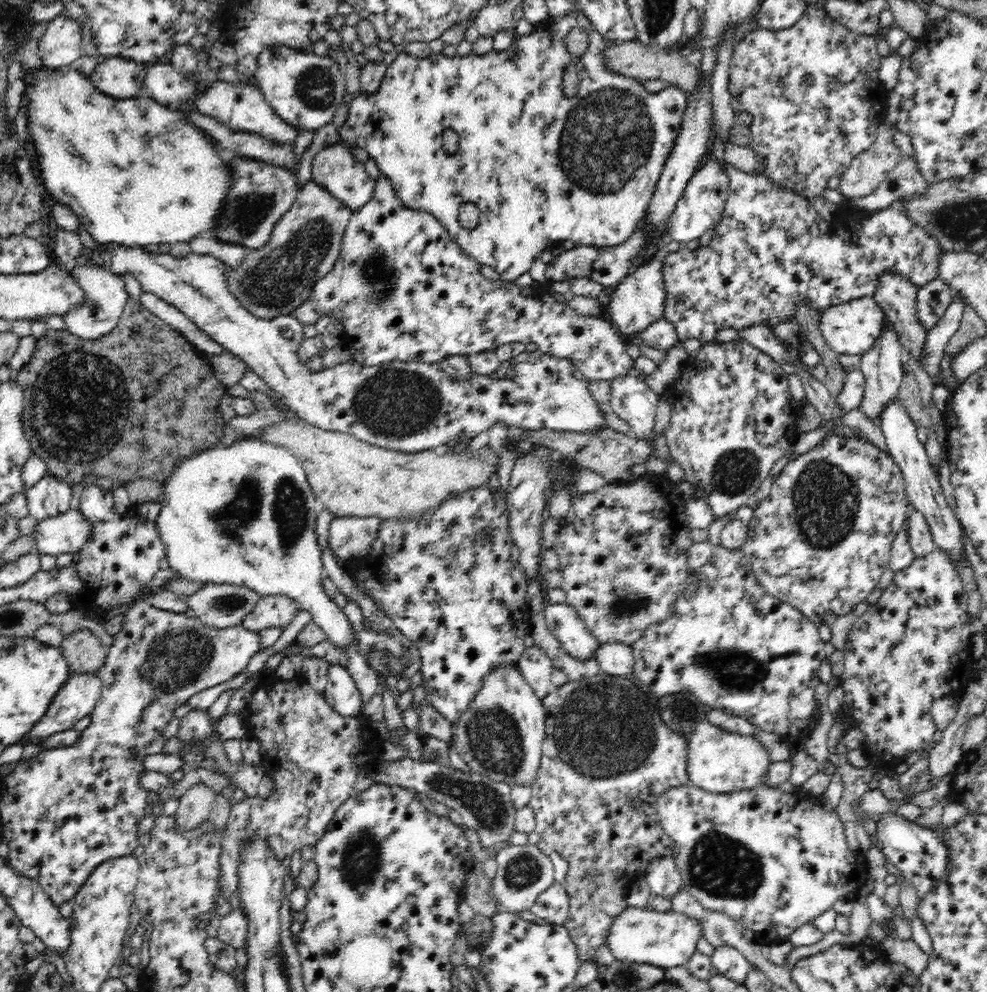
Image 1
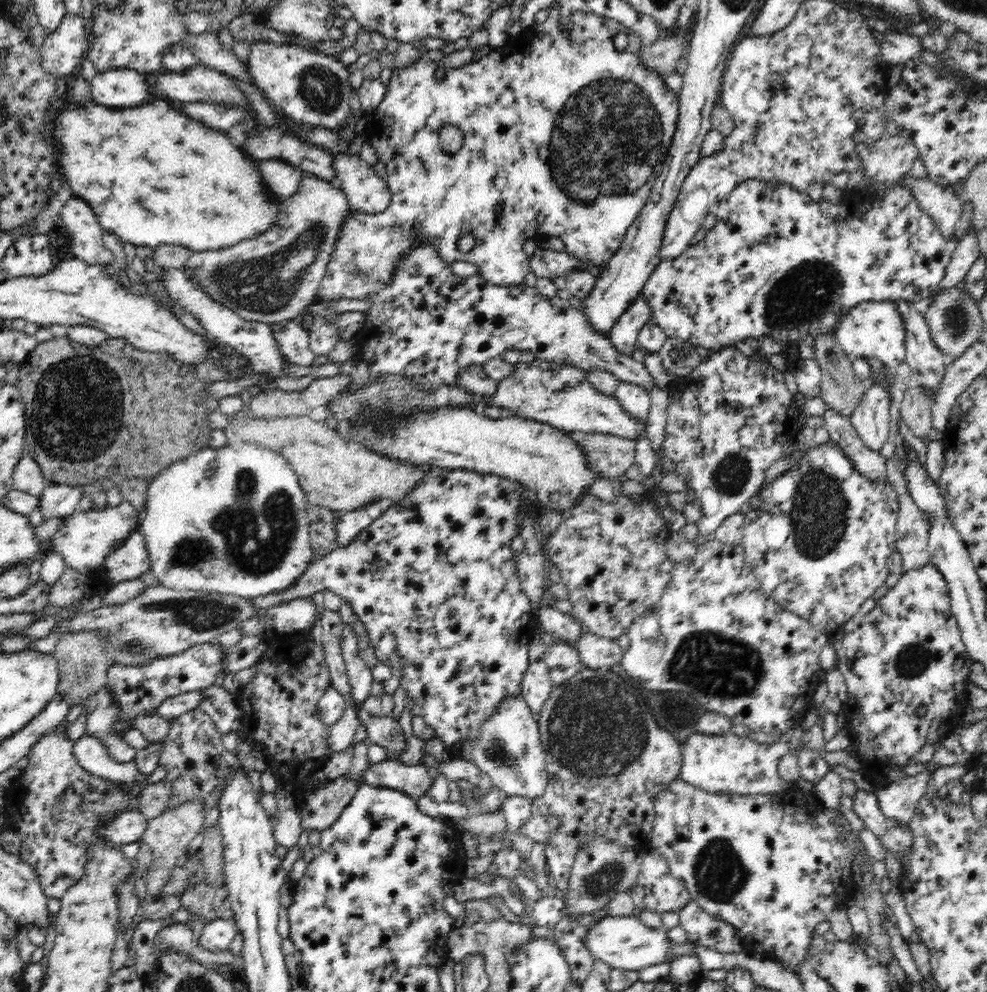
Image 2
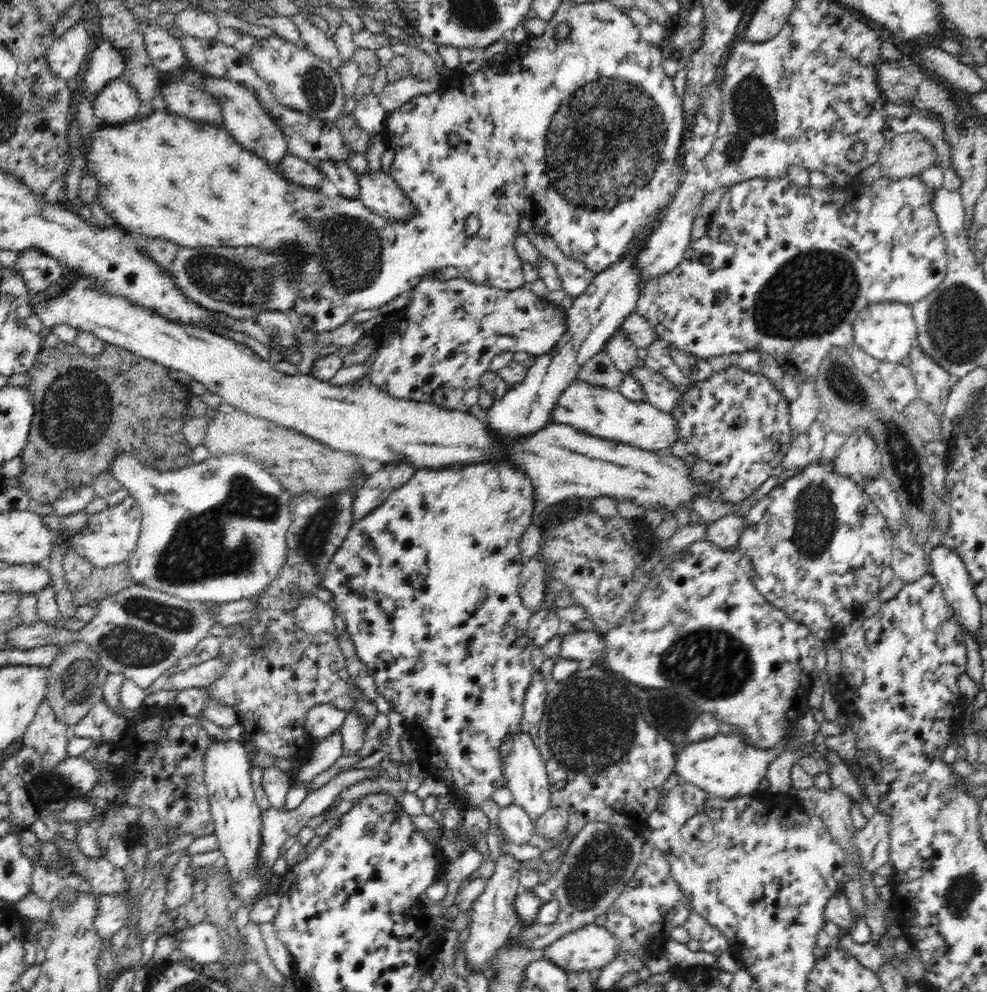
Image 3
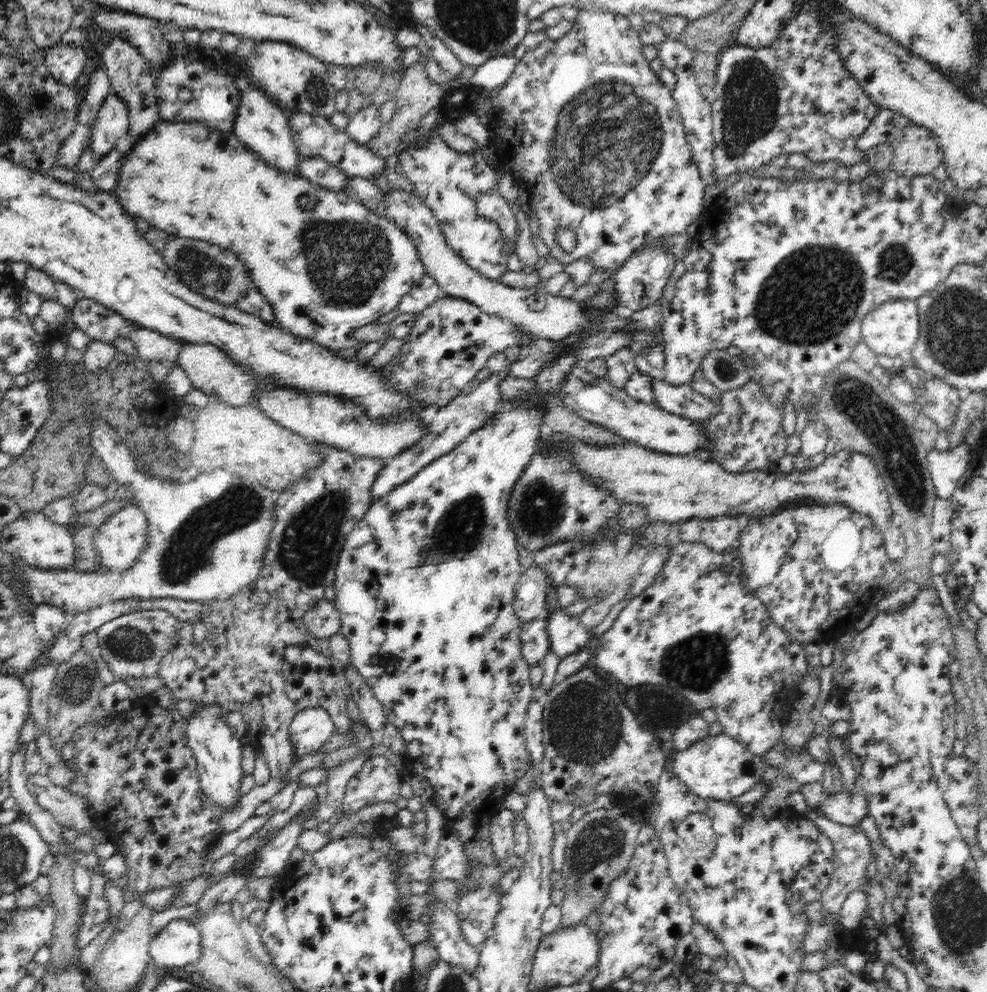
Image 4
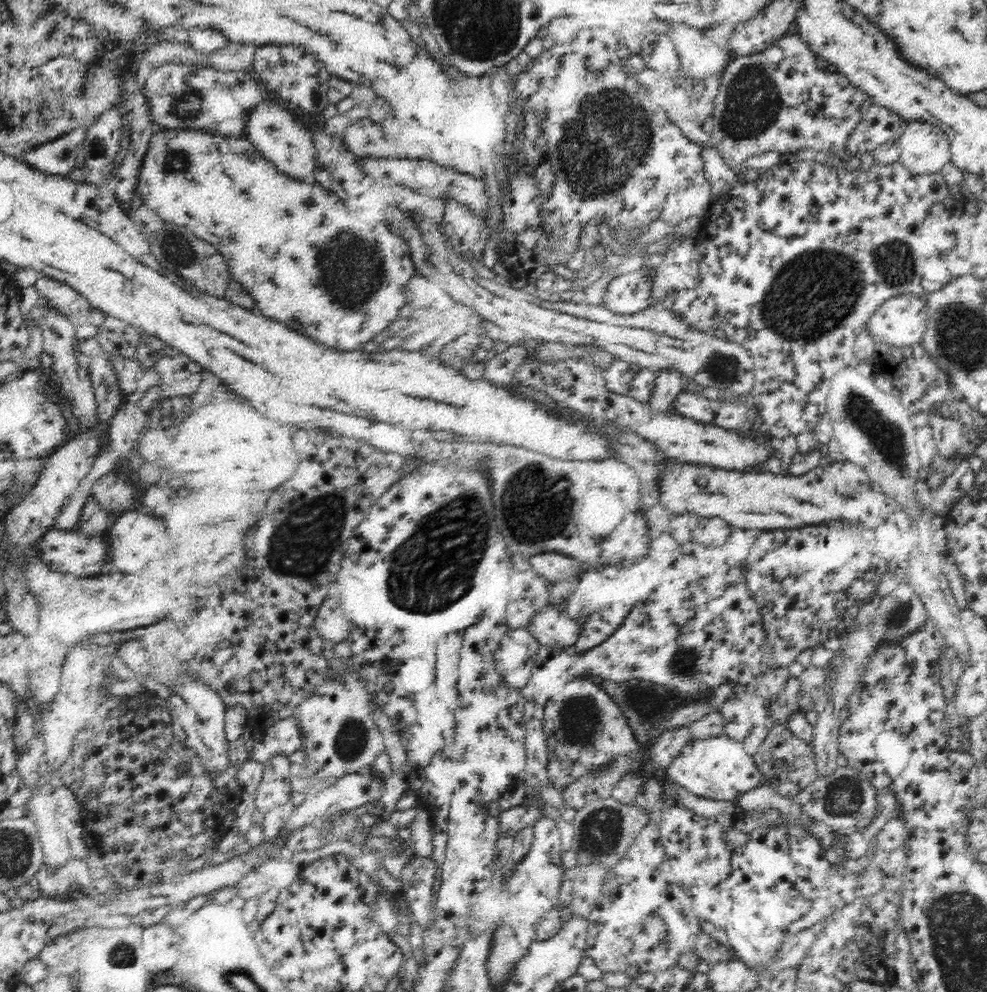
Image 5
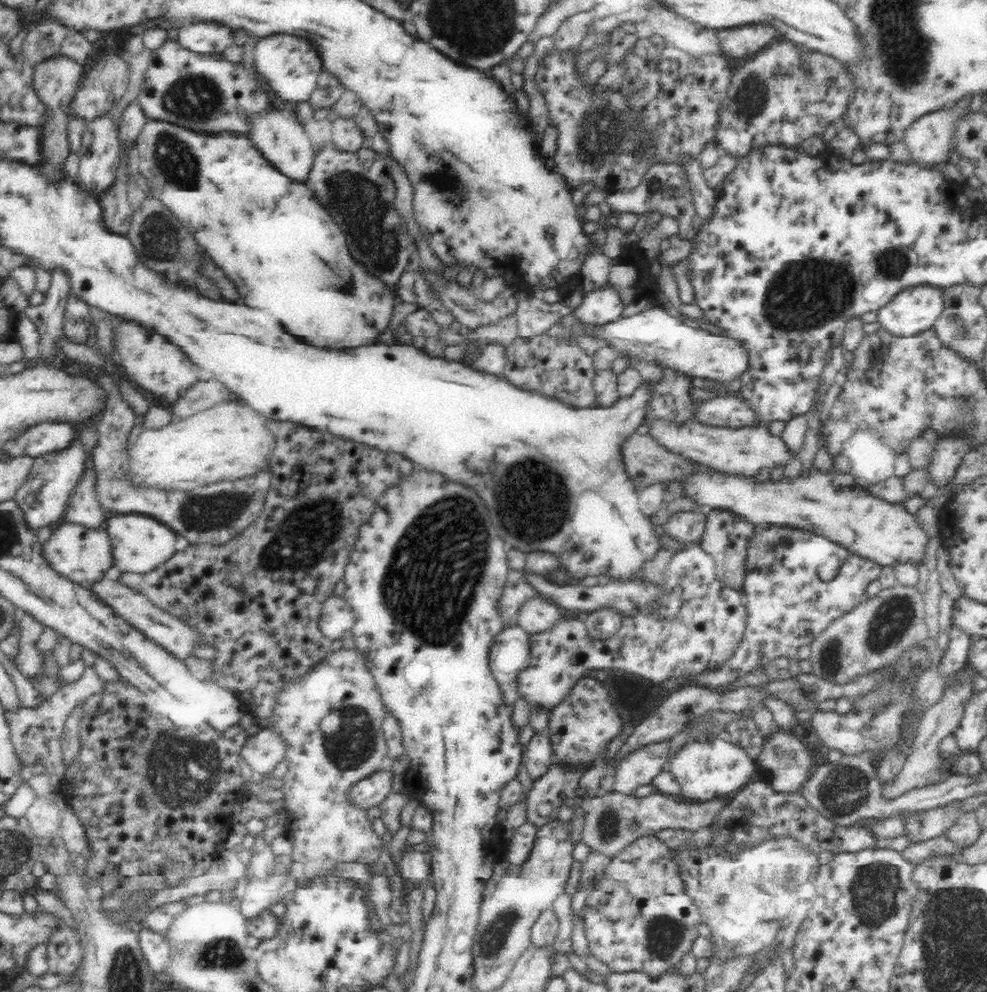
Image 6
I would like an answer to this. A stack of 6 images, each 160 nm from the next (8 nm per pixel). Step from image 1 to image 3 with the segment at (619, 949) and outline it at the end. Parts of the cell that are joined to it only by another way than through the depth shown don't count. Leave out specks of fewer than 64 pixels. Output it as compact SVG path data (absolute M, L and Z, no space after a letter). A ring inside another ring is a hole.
M587 924L548 944L541 950L542 959L562 968L567 975L602 969L618 950L618 941L610 936L604 925Z

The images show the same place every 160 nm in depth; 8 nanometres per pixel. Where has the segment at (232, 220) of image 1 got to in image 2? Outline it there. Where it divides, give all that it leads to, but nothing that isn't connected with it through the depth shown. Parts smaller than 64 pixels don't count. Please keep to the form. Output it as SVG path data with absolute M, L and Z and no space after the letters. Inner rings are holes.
M278 159L259 160L257 168L259 168L263 181L267 184L267 189L279 202L285 202L296 194L306 175L296 165Z

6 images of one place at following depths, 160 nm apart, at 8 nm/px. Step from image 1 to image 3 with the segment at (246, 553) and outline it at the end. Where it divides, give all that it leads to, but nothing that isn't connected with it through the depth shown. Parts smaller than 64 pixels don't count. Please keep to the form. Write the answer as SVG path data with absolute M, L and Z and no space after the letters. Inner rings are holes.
M125 451L114 456L110 472L128 489L129 497L136 500L143 515L136 549L126 562L132 584L188 601L229 603L256 597L280 573L288 555L286 536L292 523L292 494L244 453L209 456L199 464L188 463L162 472L146 467L130 451Z

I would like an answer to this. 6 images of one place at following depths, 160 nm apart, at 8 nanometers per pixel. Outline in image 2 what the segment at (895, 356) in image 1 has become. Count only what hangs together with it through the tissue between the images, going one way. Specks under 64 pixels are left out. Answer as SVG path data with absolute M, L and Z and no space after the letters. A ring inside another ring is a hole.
M883 380L883 385L872 385L865 392L860 404L850 414L852 427L856 429L860 439L864 444L874 452L880 452L886 440L888 440L888 423L890 422L890 391L886 389L886 380Z

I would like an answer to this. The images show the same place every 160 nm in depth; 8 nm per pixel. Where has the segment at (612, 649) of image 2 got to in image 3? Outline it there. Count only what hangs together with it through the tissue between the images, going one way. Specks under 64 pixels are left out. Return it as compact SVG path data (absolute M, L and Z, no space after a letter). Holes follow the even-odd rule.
M572 625L563 626L559 656L578 663L590 661L601 664L604 656L603 636L596 631L576 630Z

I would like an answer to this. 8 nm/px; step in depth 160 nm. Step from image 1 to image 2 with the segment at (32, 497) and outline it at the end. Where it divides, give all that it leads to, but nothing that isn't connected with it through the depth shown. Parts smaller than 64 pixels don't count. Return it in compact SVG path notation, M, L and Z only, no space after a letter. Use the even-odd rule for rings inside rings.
M69 485L45 486L39 500L39 508L45 519L66 519L79 511L79 503L83 492L78 487Z

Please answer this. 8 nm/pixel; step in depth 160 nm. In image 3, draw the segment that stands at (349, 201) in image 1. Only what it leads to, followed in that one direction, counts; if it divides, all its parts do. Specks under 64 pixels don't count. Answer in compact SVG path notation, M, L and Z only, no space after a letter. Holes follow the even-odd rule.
M383 171L359 175L359 199L376 215L393 221L407 221L415 215L412 201L393 176Z

